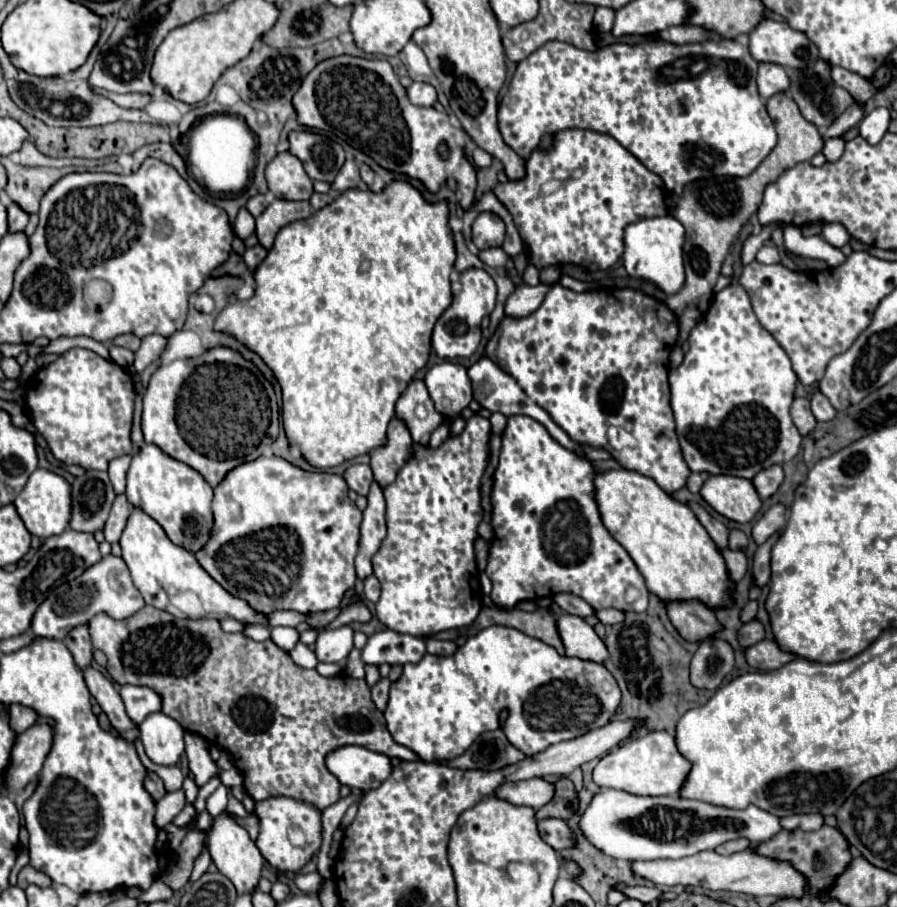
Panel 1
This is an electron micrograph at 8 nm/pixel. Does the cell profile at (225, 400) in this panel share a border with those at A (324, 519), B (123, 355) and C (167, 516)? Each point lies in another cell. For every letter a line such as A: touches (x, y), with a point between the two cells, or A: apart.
A: touches (238, 466)
B: apart
C: touches (181, 461)

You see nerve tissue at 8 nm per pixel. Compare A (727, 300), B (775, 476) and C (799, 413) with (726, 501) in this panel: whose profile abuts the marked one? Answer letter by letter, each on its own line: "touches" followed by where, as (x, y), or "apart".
A: touches (731, 474)
B: touches (756, 489)
C: apart

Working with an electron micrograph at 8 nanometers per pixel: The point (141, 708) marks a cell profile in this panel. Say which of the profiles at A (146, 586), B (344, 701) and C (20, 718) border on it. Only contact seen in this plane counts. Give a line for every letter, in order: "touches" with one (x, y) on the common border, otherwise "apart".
A: apart
B: touches (146, 686)
C: apart

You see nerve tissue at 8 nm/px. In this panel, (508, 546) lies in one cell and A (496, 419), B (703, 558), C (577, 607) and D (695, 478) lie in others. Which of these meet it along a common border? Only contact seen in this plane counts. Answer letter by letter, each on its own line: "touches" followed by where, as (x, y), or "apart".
A: touches (504, 427)
B: touches (616, 539)
C: touches (576, 596)
D: apart

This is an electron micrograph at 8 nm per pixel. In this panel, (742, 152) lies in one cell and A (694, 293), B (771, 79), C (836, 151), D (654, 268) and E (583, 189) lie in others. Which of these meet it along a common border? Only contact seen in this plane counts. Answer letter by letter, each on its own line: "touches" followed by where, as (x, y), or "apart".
A: touches (753, 170)
B: touches (757, 84)
C: apart
D: apart
E: touches (624, 148)

